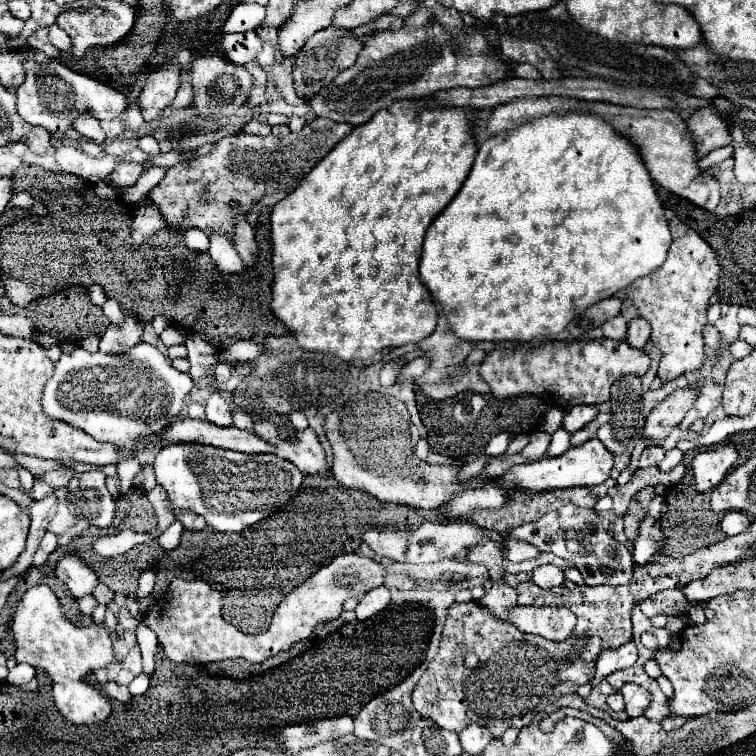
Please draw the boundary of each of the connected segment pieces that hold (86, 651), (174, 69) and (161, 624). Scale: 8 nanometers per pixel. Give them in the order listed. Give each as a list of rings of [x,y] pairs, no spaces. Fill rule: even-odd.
[[[41,584],[25,592],[23,600],[17,604],[13,616],[13,634],[17,644],[17,662],[27,662],[33,668],[45,670],[53,678],[53,698],[59,712],[73,724],[97,724],[111,714],[109,698],[95,690],[83,678],[113,662],[113,640],[105,626],[75,626],[71,624],[60,606],[54,592]]]
[[[163,64],[155,70],[139,92],[139,110],[145,122],[159,120],[163,110],[173,102],[181,86],[181,64]]]
[[[355,552],[341,554],[331,560],[331,564],[317,570],[309,580],[293,588],[283,596],[279,606],[273,612],[269,628],[259,634],[243,634],[239,628],[229,624],[223,618],[223,592],[211,588],[203,580],[183,580],[175,578],[171,586],[161,592],[155,600],[155,606],[143,614],[141,622],[149,626],[163,648],[163,654],[171,662],[187,664],[209,664],[219,660],[243,658],[251,664],[259,664],[279,652],[289,650],[295,642],[301,642],[311,636],[313,628],[319,622],[339,618],[343,602],[351,596],[361,598],[365,592],[383,584],[383,566],[371,558],[359,556]]]

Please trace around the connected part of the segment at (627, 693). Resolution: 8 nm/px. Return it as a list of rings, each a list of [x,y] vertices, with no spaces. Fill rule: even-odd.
[[[625,684],[621,688],[621,694],[625,698],[625,712],[627,712],[629,718],[641,716],[651,702],[651,694],[637,684]]]

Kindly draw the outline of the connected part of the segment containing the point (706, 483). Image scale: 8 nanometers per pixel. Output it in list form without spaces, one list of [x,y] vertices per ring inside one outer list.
[[[731,444],[717,448],[717,450],[697,454],[691,462],[697,492],[715,488],[725,478],[725,474],[735,466],[737,456],[739,454],[737,454],[735,446],[731,446]]]

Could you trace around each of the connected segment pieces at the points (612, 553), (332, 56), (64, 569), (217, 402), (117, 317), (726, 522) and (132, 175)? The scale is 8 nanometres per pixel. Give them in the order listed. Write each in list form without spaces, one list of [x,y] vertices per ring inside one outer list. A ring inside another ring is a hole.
[[[567,504],[555,512],[545,514],[537,522],[523,524],[523,526],[511,530],[509,534],[537,546],[541,552],[551,552],[555,556],[571,560],[573,566],[583,574],[585,584],[589,584],[589,586],[597,586],[597,584],[621,586],[631,580],[631,574],[633,574],[631,552],[625,548],[625,544],[617,542],[607,532],[603,520],[599,518],[599,514],[595,510]]]
[[[325,28],[317,34],[313,34],[305,48],[301,48],[301,54],[297,54],[297,66],[295,66],[295,72],[293,72],[293,82],[295,82],[295,88],[297,88],[297,94],[301,98],[309,98],[309,96],[315,96],[329,80],[333,80],[339,72],[343,72],[345,68],[353,66],[359,52],[363,48],[363,42],[351,34],[351,30],[345,30],[345,28]]]
[[[65,554],[63,558],[59,558],[55,576],[69,586],[69,590],[75,598],[79,598],[83,594],[91,594],[95,584],[99,582],[97,574],[77,554]]]
[[[213,392],[213,396],[207,402],[207,420],[217,426],[233,426],[233,416],[219,392]]]
[[[105,296],[105,304],[101,306],[101,310],[111,322],[121,322],[121,306],[119,306],[119,302],[115,298]]]
[[[731,510],[731,512],[725,514],[725,518],[721,522],[721,528],[723,528],[723,532],[727,536],[737,536],[737,534],[745,532],[745,528],[749,528],[749,520],[747,520],[747,516],[743,512]]]
[[[123,162],[115,168],[113,172],[113,182],[119,186],[119,188],[127,188],[127,186],[133,186],[141,174],[143,166],[141,164],[135,164],[135,162]]]

